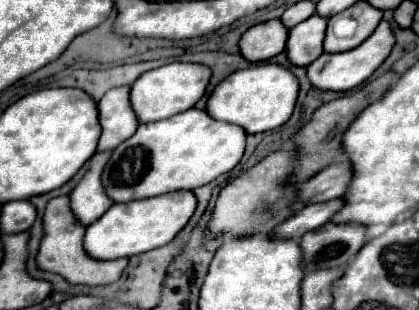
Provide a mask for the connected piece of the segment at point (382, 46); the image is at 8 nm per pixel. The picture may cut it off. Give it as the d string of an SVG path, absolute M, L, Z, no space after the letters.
M383 19L377 29L373 31L373 35L369 39L365 39L359 47L347 51L347 53L323 53L317 61L313 61L307 67L307 77L313 83L313 87L317 89L327 89L327 91L349 91L359 87L363 81L367 81L373 71L389 57L391 49L395 45L395 35L391 31L391 25Z

